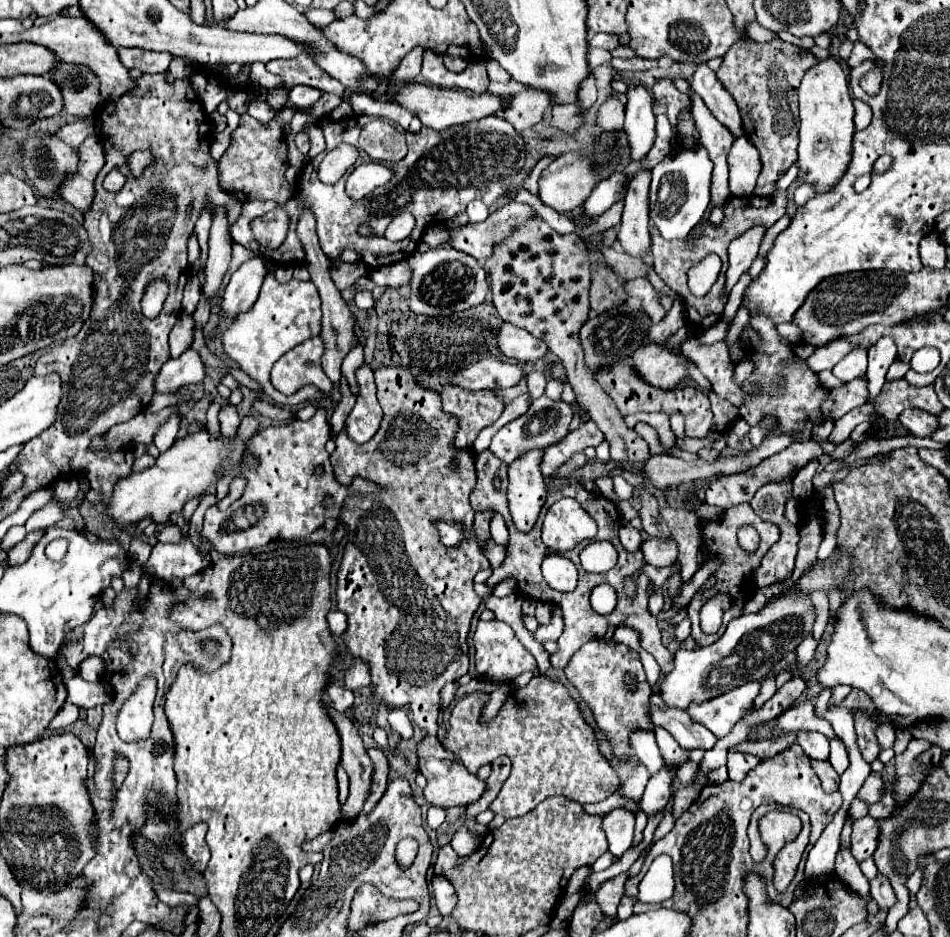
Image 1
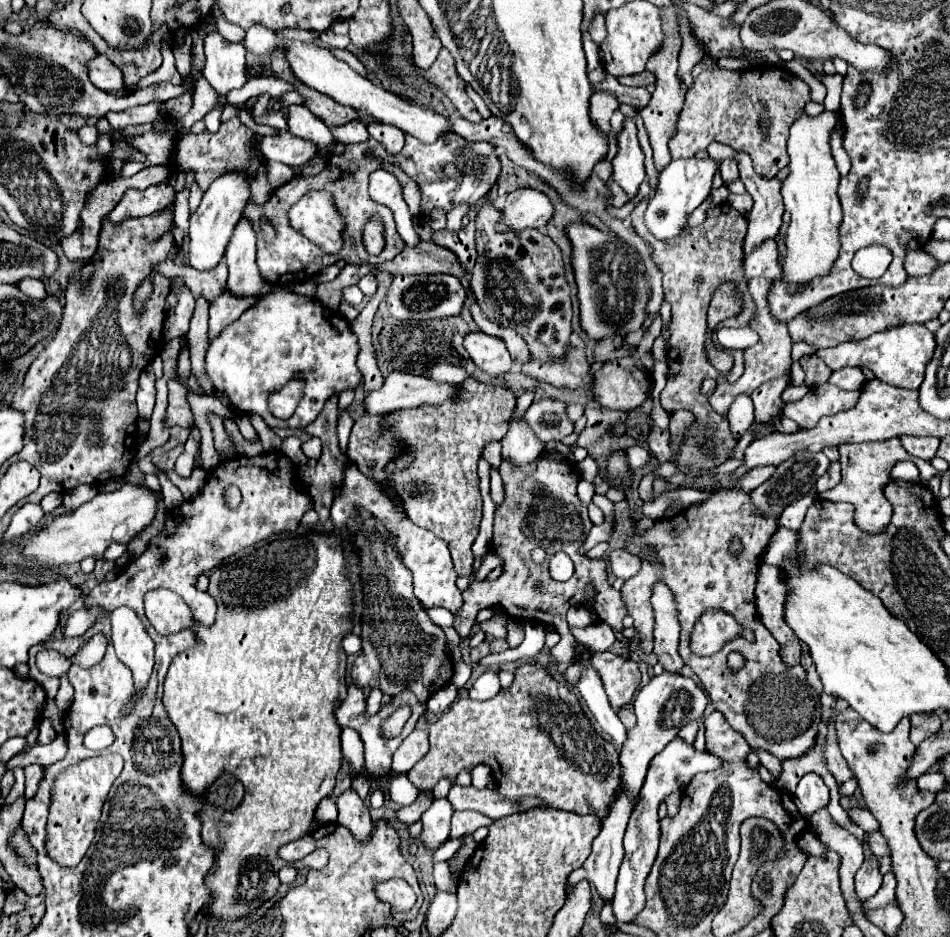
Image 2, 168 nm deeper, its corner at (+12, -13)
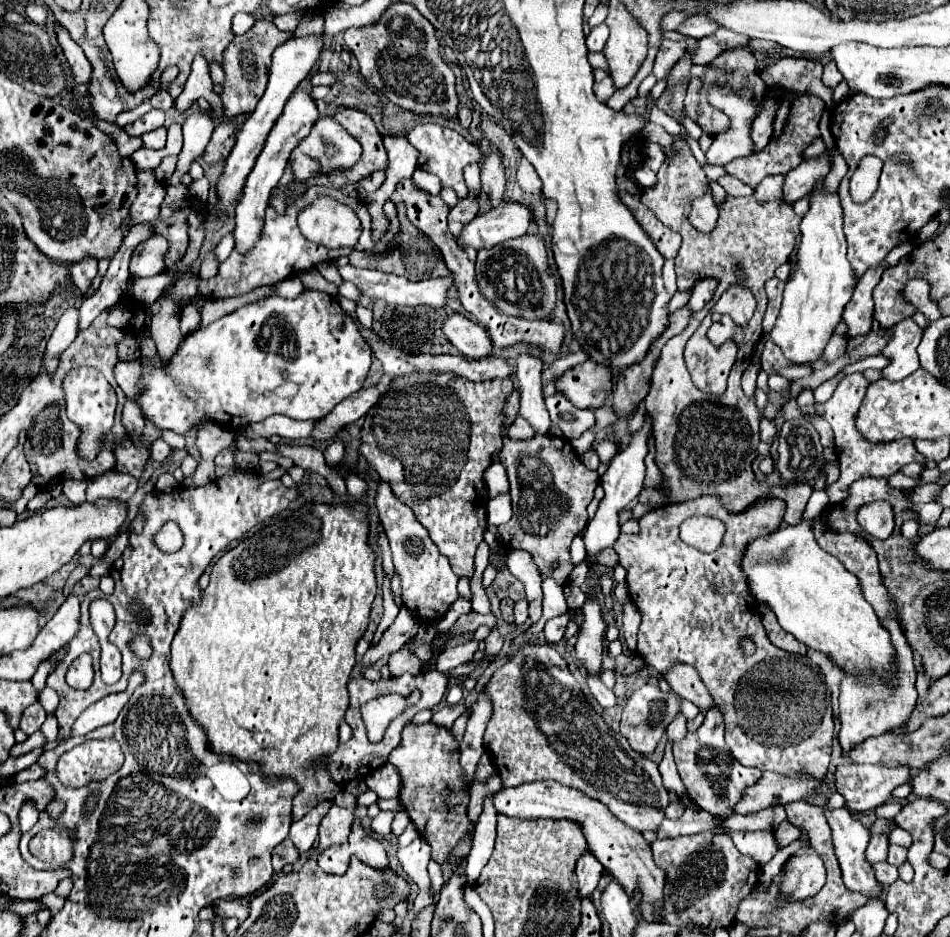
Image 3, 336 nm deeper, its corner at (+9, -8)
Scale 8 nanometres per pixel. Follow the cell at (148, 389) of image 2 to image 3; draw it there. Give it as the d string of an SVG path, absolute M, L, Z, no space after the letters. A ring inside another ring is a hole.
M161 438L157 439L149 450L151 458L159 463L164 463L173 451L172 447Z

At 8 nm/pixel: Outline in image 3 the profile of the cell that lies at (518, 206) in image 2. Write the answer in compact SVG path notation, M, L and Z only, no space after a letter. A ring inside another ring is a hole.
M501 203L487 213L479 213L455 237L463 249L493 249L495 245L521 237L531 225L531 211L519 203Z

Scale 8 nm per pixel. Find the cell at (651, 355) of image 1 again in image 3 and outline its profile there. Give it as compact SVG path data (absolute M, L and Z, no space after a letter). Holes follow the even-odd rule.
M585 361L573 369L567 369L555 381L555 387L575 407L597 409L613 391L613 377L607 367Z

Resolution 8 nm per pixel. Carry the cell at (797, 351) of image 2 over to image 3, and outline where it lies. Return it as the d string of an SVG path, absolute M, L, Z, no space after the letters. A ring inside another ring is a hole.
M834 334L823 353L823 360L829 362L842 356L846 352L847 342L845 337Z

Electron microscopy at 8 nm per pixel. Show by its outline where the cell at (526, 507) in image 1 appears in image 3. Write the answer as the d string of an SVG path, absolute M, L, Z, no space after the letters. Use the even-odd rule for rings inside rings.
M533 355L517 357L517 381L521 393L521 417L525 417L537 433L549 433L551 419L543 403L543 385L541 385L543 361Z

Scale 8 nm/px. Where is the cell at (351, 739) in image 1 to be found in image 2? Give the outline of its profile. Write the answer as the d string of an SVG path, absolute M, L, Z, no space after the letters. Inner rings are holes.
M344 790L336 798L338 806L338 824L346 826L358 840L366 840L372 830L372 820L368 814L368 806L354 790Z

